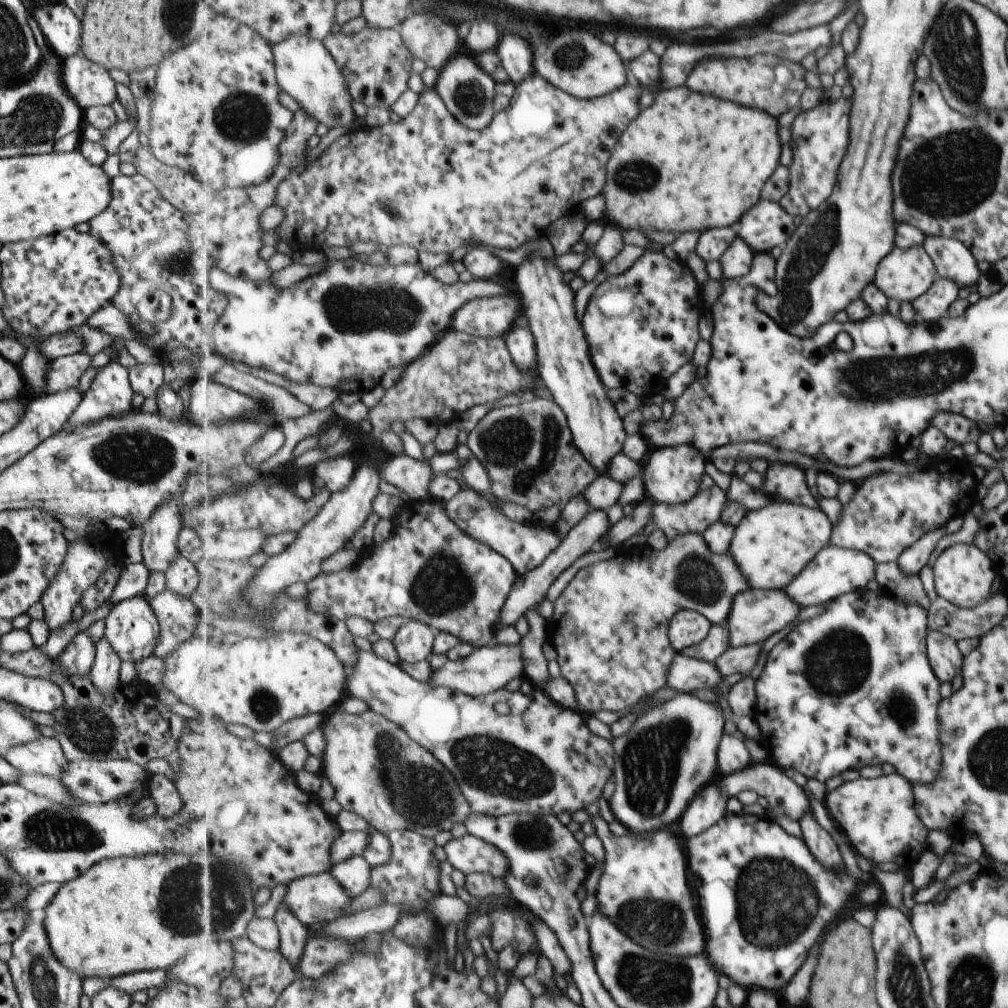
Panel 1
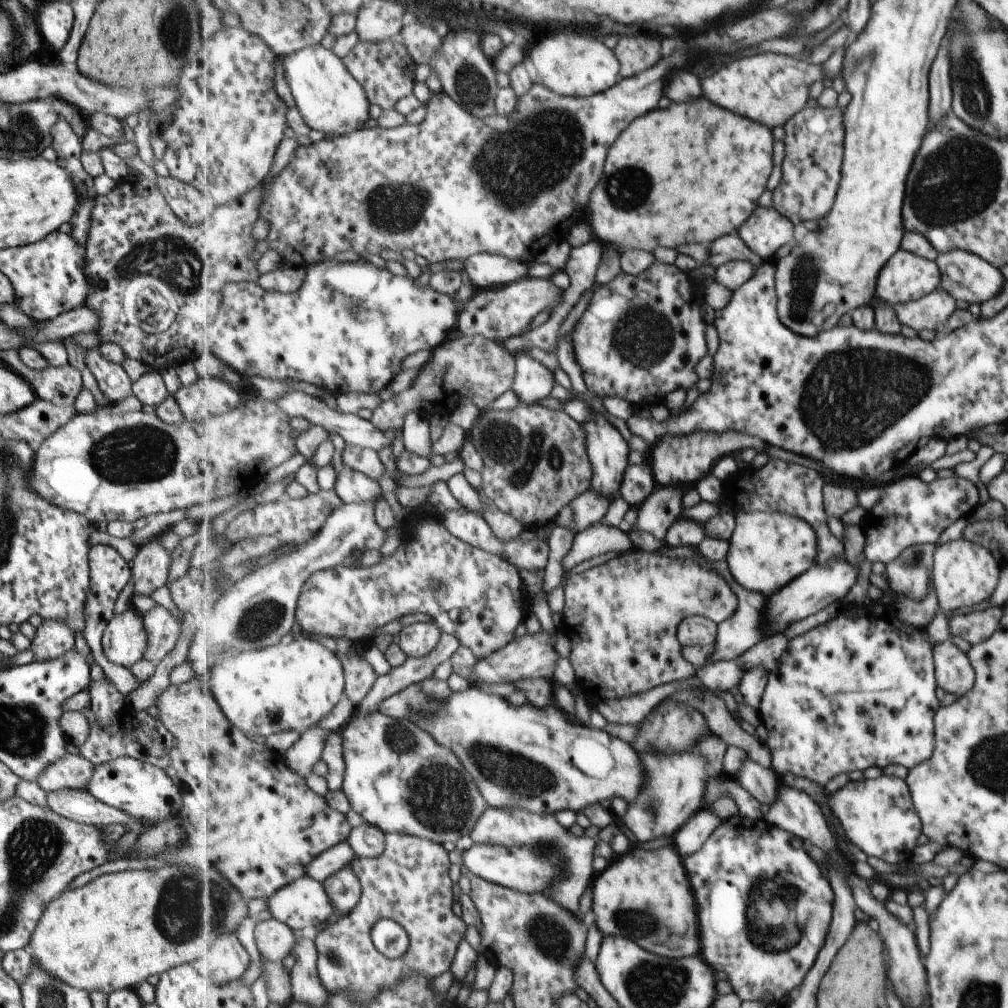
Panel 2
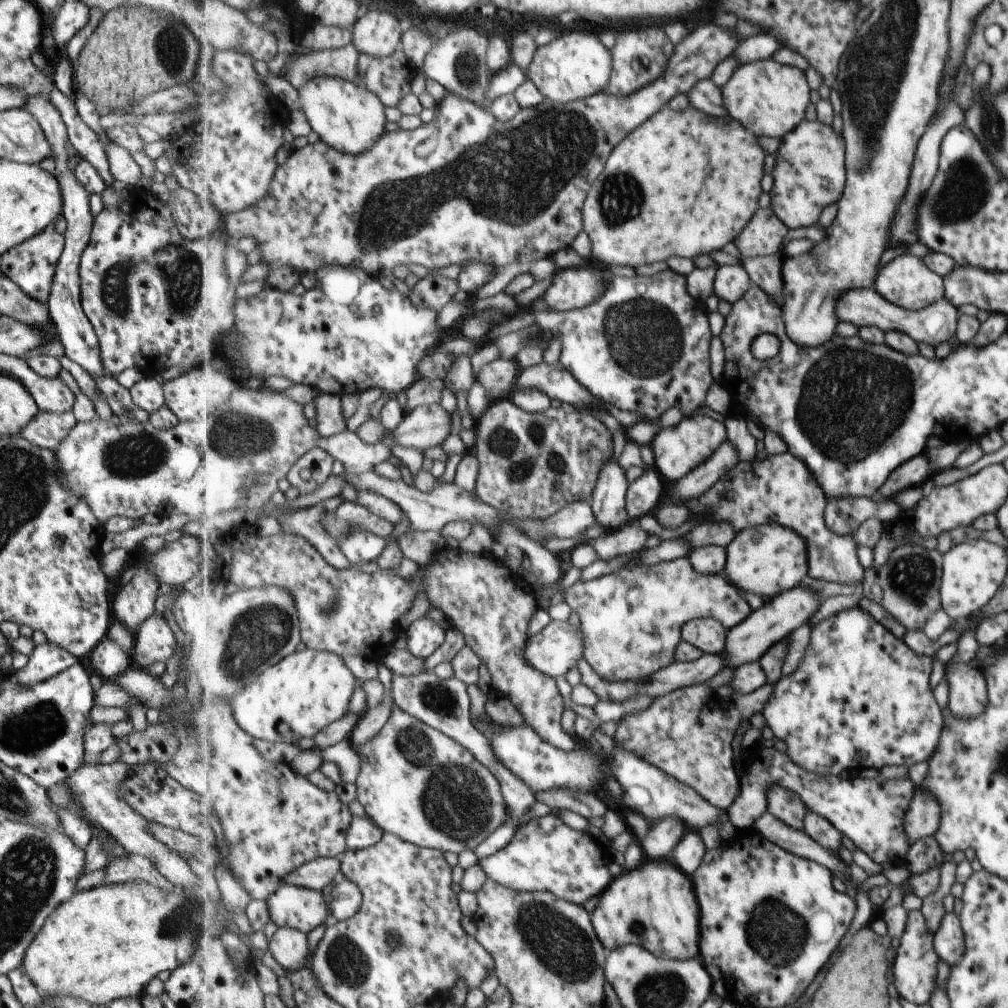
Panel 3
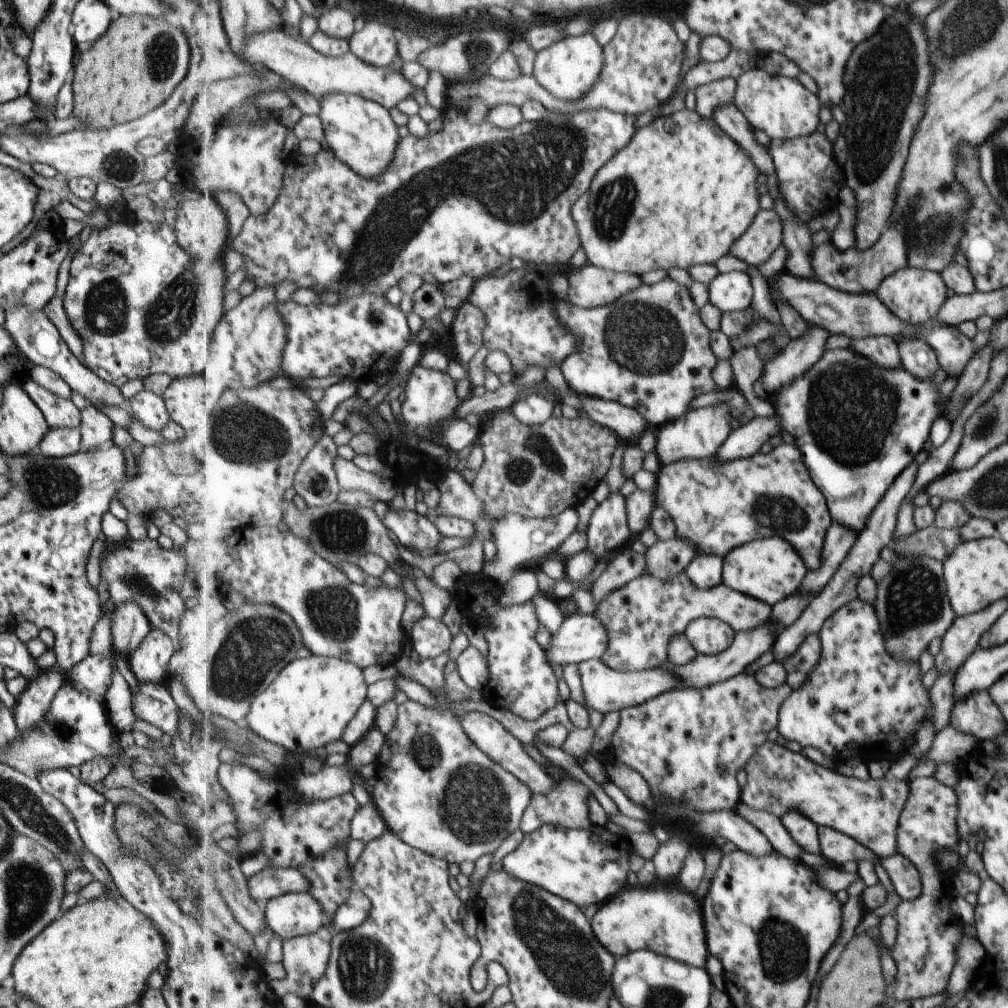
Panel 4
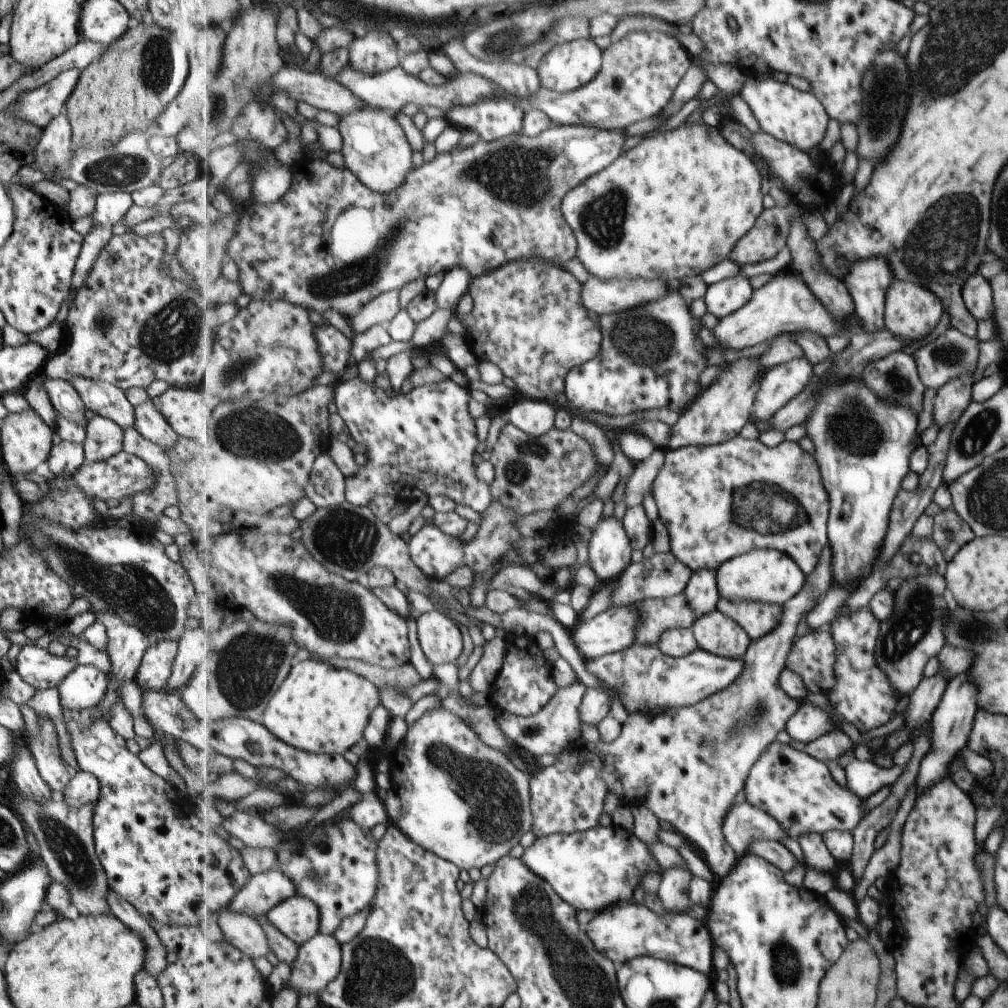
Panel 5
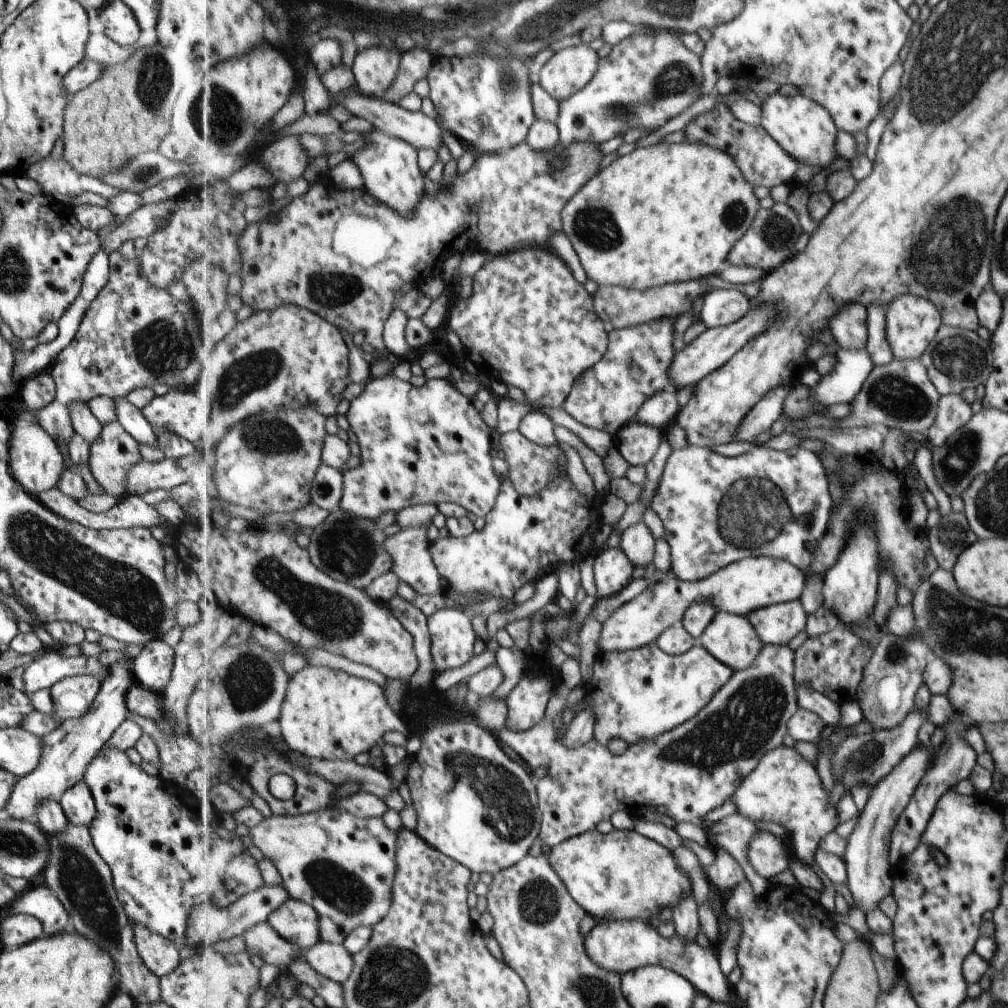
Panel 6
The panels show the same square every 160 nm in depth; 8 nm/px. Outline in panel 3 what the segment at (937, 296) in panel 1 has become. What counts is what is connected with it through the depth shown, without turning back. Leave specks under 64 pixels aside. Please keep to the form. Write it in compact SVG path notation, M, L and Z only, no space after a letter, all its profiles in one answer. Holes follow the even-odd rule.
M855 288L847 290L837 300L836 312L841 322L850 322L857 328L875 327L883 332L895 331L906 334L917 342L925 342L929 346L939 346L942 342L949 342L956 334L956 320L959 318L956 307L949 304L945 298L918 311L908 311L885 300L875 289Z

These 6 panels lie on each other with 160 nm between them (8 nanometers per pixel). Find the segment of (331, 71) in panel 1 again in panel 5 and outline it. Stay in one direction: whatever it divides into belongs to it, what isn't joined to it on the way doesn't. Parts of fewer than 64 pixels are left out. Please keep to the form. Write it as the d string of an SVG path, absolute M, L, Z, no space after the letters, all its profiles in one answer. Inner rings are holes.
M368 104L361 111L342 116L337 127L344 138L342 153L347 168L370 189L389 195L406 182L413 170L413 148L405 136L405 130L391 112Z

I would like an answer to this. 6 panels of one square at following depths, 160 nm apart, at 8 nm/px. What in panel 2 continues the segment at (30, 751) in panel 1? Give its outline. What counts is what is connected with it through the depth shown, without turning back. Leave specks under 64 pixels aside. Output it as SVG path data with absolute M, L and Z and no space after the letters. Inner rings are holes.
M65 755L51 763L39 776L37 784L45 792L63 789L86 791L94 764L81 755Z

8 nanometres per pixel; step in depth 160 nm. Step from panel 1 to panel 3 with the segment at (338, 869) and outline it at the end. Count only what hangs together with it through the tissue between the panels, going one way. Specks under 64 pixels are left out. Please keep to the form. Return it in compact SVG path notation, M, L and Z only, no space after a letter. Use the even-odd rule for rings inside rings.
M341 875L331 892L332 920L341 922L353 918L361 910L363 902L364 896L357 883Z

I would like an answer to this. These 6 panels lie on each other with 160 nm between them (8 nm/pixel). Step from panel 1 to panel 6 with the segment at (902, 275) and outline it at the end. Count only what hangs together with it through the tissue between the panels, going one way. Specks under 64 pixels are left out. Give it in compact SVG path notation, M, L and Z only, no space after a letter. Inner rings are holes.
M912 294L898 296L885 308L885 336L895 359L919 360L941 326L939 310L924 297Z

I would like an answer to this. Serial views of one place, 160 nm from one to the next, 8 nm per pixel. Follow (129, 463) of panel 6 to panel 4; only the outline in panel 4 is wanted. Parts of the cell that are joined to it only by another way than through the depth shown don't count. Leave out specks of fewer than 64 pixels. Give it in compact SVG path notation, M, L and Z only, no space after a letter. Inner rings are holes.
M88 405L80 411L80 443L83 449L105 448L112 444L114 424L99 409Z

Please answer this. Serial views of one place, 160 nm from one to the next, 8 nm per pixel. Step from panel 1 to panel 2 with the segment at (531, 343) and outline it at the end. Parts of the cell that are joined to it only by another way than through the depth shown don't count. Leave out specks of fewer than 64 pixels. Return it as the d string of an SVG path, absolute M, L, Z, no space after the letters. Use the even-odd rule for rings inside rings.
M528 352L517 353L515 356L516 379L512 390L519 398L519 402L535 405L545 400L555 386L553 373L541 362L531 358Z

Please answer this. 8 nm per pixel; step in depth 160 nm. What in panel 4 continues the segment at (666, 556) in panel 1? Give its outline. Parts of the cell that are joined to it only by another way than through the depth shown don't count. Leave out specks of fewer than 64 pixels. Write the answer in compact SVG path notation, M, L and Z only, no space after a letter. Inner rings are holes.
M685 574L668 581L641 575L596 605L595 614L606 624L610 644L601 660L621 672L658 669L669 660L668 646L675 635L688 630L689 623L701 617L717 617L739 631L755 631L770 622L773 606L733 590L725 583L702 591Z

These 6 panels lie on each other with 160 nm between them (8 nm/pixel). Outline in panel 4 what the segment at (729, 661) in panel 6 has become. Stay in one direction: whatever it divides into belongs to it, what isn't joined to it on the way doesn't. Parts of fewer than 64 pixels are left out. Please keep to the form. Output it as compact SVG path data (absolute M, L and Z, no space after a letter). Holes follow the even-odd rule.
M701 617L689 623L685 632L698 653L721 654L732 646L736 630L717 617Z

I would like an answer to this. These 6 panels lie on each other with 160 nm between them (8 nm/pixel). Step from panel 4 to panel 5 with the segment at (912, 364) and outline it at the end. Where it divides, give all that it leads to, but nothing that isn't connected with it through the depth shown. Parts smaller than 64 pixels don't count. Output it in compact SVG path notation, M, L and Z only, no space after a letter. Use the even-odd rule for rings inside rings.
M949 327L937 339L916 350L911 356L916 364L916 371L924 387L937 390L948 380L957 378L962 374L971 375L978 361L977 337L969 338L956 328Z

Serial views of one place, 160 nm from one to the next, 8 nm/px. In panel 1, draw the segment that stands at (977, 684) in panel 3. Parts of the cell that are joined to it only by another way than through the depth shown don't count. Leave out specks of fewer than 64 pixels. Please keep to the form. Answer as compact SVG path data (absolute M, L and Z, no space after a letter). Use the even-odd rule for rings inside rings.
M930 629L925 638L928 660L936 677L943 682L951 683L951 680L960 674L963 658L957 649L956 642L948 635L940 634Z

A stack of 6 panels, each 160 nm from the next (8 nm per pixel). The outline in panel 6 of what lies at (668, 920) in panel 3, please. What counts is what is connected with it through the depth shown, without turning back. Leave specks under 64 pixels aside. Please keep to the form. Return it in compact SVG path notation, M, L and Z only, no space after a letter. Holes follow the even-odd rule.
M643 919L623 922L598 920L585 936L585 944L593 962L609 972L627 975L628 972L641 967L661 965L687 977L687 980L696 985L698 992L707 996L709 1000L726 1005L731 1002L733 986L730 985L727 976L721 972L715 946L701 948L696 942L685 941L677 934L671 939L663 938L657 929Z

